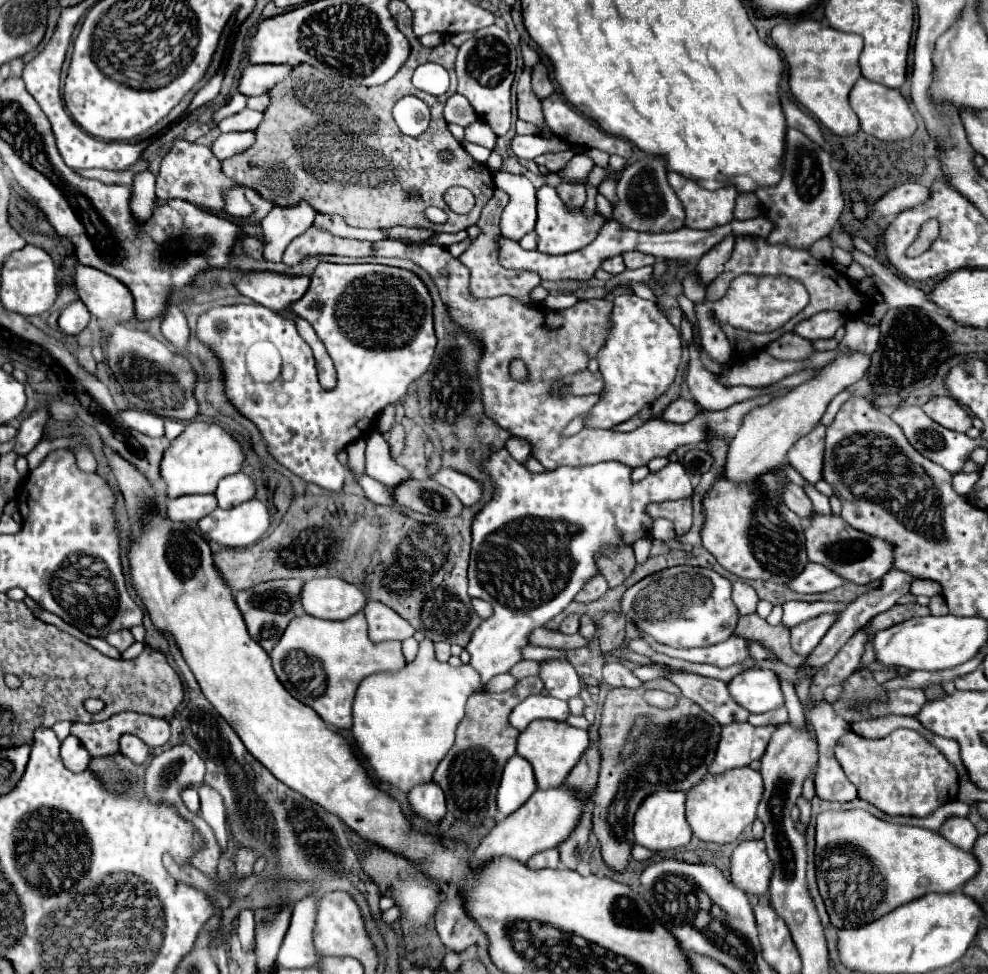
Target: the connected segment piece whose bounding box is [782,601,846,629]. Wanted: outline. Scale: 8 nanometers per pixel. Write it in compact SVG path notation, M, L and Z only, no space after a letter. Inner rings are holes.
M786 601L784 603L784 617L782 623L792 629L802 621L818 617L822 613L840 613L846 605L844 603L804 603L804 601Z

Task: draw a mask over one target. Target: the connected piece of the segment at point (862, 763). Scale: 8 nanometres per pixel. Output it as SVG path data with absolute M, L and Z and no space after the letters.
M896 729L880 739L866 739L854 731L844 733L836 747L846 777L856 785L858 797L888 815L926 817L944 803L956 801L960 781L948 759L918 731Z

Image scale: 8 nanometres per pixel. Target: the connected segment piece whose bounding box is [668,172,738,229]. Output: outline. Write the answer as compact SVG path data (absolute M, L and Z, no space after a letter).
M676 172L668 173L668 182L684 205L686 227L714 229L734 219L734 201L738 191L732 185L708 191L702 189L696 181Z

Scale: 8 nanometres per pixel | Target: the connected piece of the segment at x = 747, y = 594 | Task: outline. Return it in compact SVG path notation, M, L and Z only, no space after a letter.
M736 581L734 583L734 591L732 591L732 601L738 607L740 615L750 615L750 613L756 611L758 595L750 585L746 585L742 581Z

